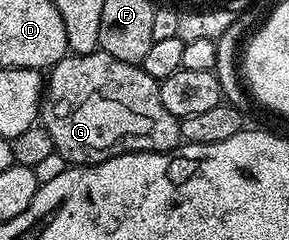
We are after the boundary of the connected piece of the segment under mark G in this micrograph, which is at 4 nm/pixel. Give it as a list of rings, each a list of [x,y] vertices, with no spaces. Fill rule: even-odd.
[[[101,50],[88,54],[87,56],[76,56],[67,54],[59,64],[55,64],[48,72],[48,83],[44,88],[44,96],[49,103],[44,108],[44,127],[48,134],[52,134],[54,151],[59,152],[66,159],[67,165],[85,166],[87,164],[99,164],[102,160],[107,160],[113,156],[123,156],[129,152],[168,152],[173,153],[177,144],[182,140],[182,129],[178,117],[168,114],[164,110],[164,102],[160,102],[160,90],[158,89],[159,81],[154,80],[141,66],[129,64],[120,58],[112,58],[112,54]]]

